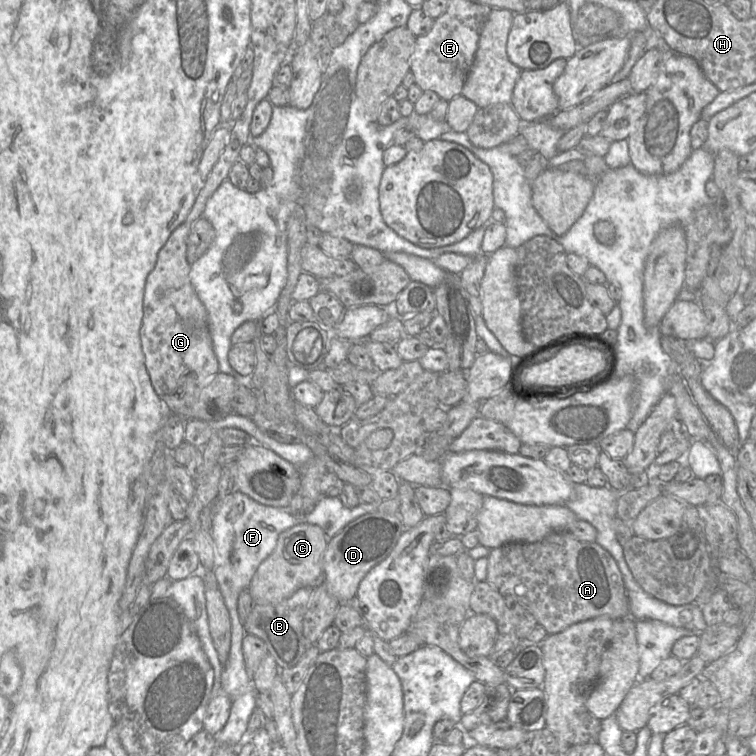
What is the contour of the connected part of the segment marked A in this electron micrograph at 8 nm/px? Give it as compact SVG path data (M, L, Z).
M568 531L551 533L534 543L513 542L492 549L488 556L486 582L494 586L503 597L515 598L532 613L548 635L600 616L611 619L630 617L624 580L615 559L596 541L579 541Z

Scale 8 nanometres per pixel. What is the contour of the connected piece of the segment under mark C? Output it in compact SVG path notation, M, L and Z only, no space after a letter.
M297 524L282 532L274 551L259 565L248 587L254 604L277 604L304 587L314 588L323 577L323 558L328 537L317 525Z

